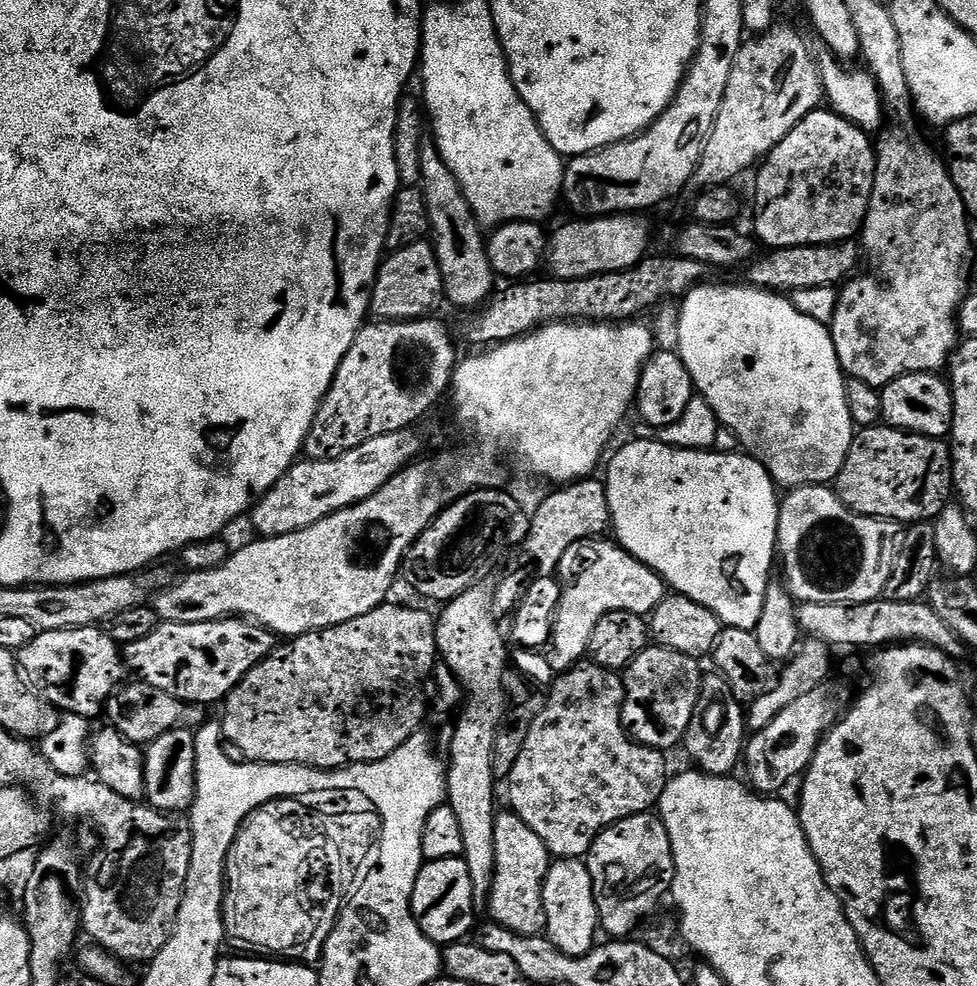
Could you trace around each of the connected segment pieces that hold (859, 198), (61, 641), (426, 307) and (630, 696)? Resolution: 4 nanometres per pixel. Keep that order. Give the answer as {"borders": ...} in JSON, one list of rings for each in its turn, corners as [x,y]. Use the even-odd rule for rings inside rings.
{"borders":[[[[817,110],[806,114],[806,118],[802,118],[802,122],[798,122],[798,126],[794,126],[794,130],[790,130],[790,134],[786,134],[786,138],[782,138],[782,142],[778,142],[778,146],[774,146],[774,150],[759,161],[755,172],[756,232],[754,231],[754,236],[765,249],[797,248],[798,246],[810,246],[811,244],[841,244],[844,240],[853,239],[864,226],[864,219],[870,206],[870,194],[874,190],[874,174],[876,173],[874,140],[869,133],[862,131],[857,124],[852,124],[846,118],[842,118],[837,112]]],[[[103,627],[71,628],[70,630],[54,630],[41,632],[36,635],[30,646],[20,649],[18,653],[18,667],[26,677],[31,691],[40,697],[41,701],[60,708],[61,713],[94,718],[105,711],[112,691],[125,679],[126,665],[122,655],[121,645],[108,636]]],[[[428,242],[408,244],[405,248],[397,248],[381,263],[376,271],[376,281],[372,283],[370,312],[381,320],[419,320],[425,314],[432,314],[436,307],[445,303],[444,279],[438,266],[436,249]]],[[[649,646],[623,669],[624,707],[620,717],[629,736],[646,748],[669,750],[683,741],[694,718],[702,671],[693,657],[669,648]]]]}

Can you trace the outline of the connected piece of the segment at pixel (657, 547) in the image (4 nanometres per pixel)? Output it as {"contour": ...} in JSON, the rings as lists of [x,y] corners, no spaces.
{"contour":[[[632,438],[629,444],[624,444],[616,453],[611,453],[612,461],[608,464],[608,476],[606,475],[606,487],[608,490],[608,505],[612,522],[611,531],[616,531],[614,535],[615,543],[625,548],[631,556],[638,558],[650,570],[654,570],[663,578],[665,585],[673,593],[690,598],[702,606],[706,606],[719,619],[721,625],[730,628],[741,628],[747,632],[753,631],[762,618],[762,602],[766,602],[766,586],[772,572],[772,560],[777,559],[778,545],[776,543],[776,531],[780,521],[780,500],[777,485],[772,479],[772,475],[765,470],[764,465],[751,454],[735,452],[717,452],[715,450],[697,450],[695,448],[677,448],[674,445],[660,443],[657,439],[637,439]]]}

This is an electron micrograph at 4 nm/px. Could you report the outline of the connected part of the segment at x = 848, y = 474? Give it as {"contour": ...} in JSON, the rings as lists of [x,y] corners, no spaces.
{"contour":[[[877,426],[859,429],[852,437],[846,462],[836,475],[834,491],[851,512],[860,516],[875,516],[877,520],[901,522],[932,522],[949,503],[954,492],[952,483],[952,454],[944,440],[931,440],[913,432]]]}

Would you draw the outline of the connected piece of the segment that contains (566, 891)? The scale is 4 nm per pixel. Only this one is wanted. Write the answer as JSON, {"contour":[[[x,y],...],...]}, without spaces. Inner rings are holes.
{"contour":[[[556,858],[549,863],[544,879],[544,927],[554,947],[567,956],[585,956],[597,943],[600,915],[594,902],[590,870],[583,859]]]}

